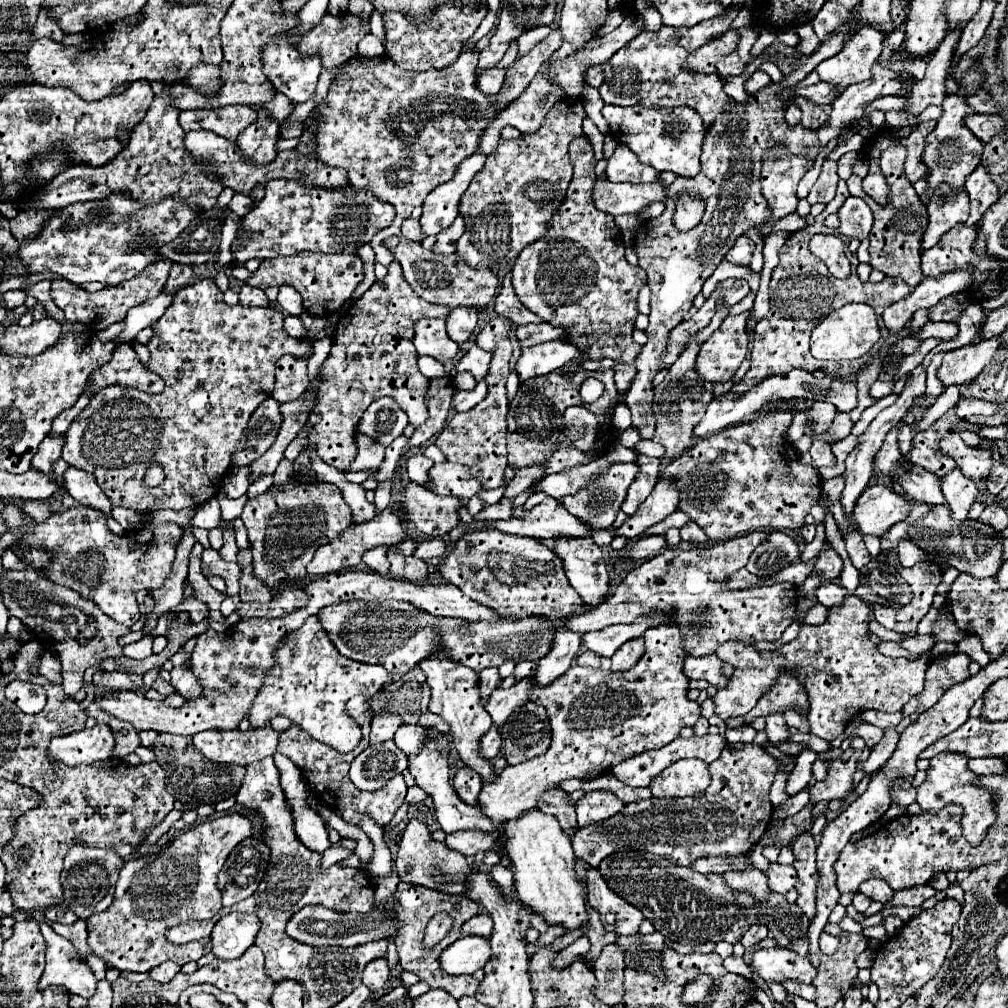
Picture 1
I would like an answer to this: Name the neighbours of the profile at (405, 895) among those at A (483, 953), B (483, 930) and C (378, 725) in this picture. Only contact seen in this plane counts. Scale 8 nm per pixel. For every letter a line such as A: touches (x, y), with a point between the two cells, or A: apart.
A: touches (444, 969)
B: touches (467, 921)
C: apart

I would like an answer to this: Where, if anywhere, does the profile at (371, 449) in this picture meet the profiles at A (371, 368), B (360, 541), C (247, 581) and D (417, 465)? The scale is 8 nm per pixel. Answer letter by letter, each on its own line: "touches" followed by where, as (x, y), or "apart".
A: touches (357, 450)
B: apart
C: apart
D: apart

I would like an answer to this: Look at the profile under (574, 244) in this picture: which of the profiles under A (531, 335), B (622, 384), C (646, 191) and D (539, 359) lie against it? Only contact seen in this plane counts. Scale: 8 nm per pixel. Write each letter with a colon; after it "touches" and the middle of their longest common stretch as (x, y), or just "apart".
A: touches (555, 326)
B: touches (625, 363)
C: touches (592, 198)
D: touches (576, 349)

